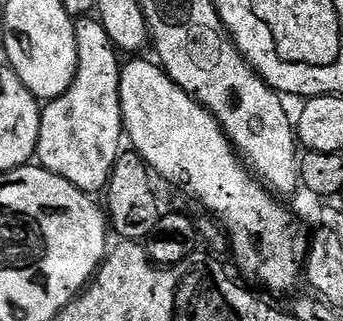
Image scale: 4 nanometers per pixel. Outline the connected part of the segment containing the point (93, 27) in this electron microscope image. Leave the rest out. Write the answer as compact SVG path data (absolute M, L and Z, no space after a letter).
M94 16L75 21L77 71L73 83L41 109L41 131L37 139L37 161L53 175L73 183L81 192L95 195L106 190L111 168L124 144L121 115L120 50L109 39L109 31Z

